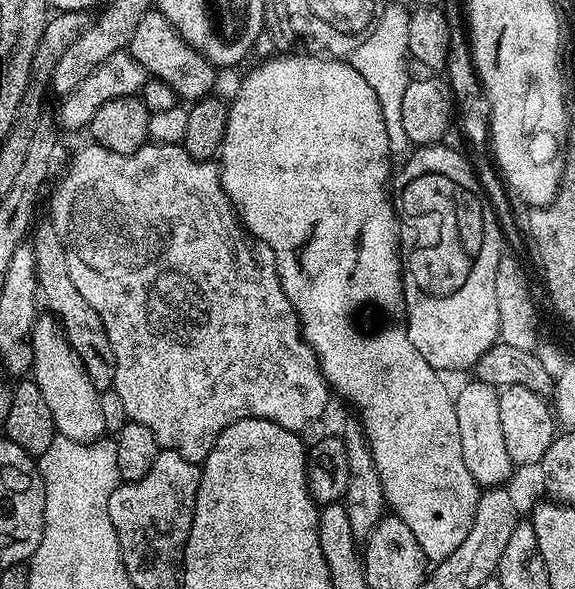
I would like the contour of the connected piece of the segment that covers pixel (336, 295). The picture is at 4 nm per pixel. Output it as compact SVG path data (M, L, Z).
M284 54L281 58L272 58L269 62L261 64L257 70L252 70L244 78L244 83L240 86L240 91L236 94L236 99L231 99L228 107L228 119L226 120L226 130L222 136L222 144L218 155L218 165L220 168L220 179L222 180L222 188L226 192L226 196L232 201L232 208L236 212L239 225L243 226L245 231L257 243L265 242L272 249L274 265L276 268L276 276L280 280L280 286L284 290L284 295L290 300L292 309L296 311L296 317L300 319L300 333L304 335L306 341L310 344L310 348L316 353L316 359L320 361L320 371L324 373L324 380L328 383L333 391L336 390L350 402L354 409L357 410L359 421L364 428L364 434L368 437L370 448L374 452L374 464L378 464L378 476L382 480L382 488L384 489L384 501L390 507L391 513L401 518L406 524L406 528L410 528L410 532L418 540L418 544L422 548L424 557L429 560L439 560L450 556L450 552L454 552L454 548L458 548L458 544L462 544L462 540L466 540L466 536L472 527L474 520L474 512L476 505L480 499L481 487L476 485L474 476L470 476L469 469L466 468L466 460L462 460L462 436L458 436L458 416L456 415L456 404L453 395L448 394L448 390L444 387L441 375L430 364L426 364L426 360L422 360L422 355L418 353L418 348L414 348L414 344L410 344L410 336L408 335L408 327L405 322L404 312L404 275L402 273L402 243L400 241L400 231L398 229L398 215L394 209L393 199L388 199L388 194L384 189L387 188L388 182L390 186L390 174L388 178L388 162L390 157L388 148L388 133L386 132L386 120L382 116L382 104L378 104L378 96L374 92L374 88L370 88L370 84L366 84L366 80L362 80L362 74L352 67L351 61L341 60L331 56L312 56L310 58L306 54Z

